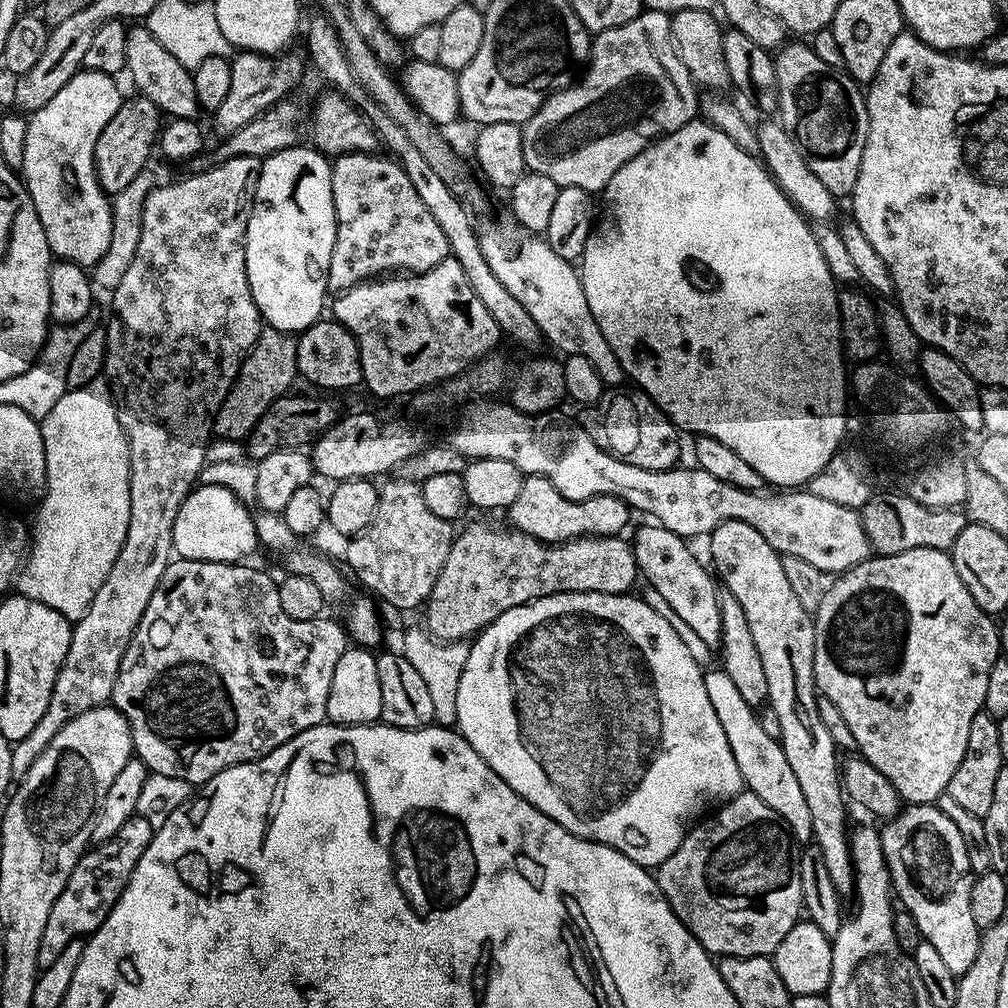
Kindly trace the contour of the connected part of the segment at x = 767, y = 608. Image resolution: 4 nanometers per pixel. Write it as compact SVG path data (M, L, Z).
M731 520L715 528L710 533L711 540L711 567L719 583L728 584L727 595L738 598L738 606L742 606L746 622L750 622L750 634L754 634L758 654L762 658L763 673L766 674L766 704L778 714L782 729L780 745L806 797L814 846L822 850L834 890L841 898L851 897L856 890L856 867L852 865L852 851L848 845L850 826L847 825L848 812L844 809L846 795L841 787L841 765L838 758L836 760L838 749L826 731L822 717L818 715L813 613L804 610L798 602L780 553L774 551L770 542L766 542L766 538L762 538L754 526Z

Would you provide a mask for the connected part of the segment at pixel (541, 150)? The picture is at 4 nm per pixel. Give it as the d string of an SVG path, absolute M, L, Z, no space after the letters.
M645 10L640 13L638 18L626 22L622 26L595 33L592 41L592 55L586 65L586 71L579 77L578 82L572 84L569 88L556 92L553 96L549 96L547 102L523 124L522 154L524 155L525 169L538 174L546 174L546 178L554 178L554 182L561 188L578 186L582 190L593 194L603 193L604 188L610 182L610 178L614 178L614 174L618 174L618 170L626 162L630 162L630 158L634 158L639 152L643 152L649 144L659 140L660 137L667 136L670 132L676 132L682 126L689 124L691 120L697 119L702 100L701 97L698 98L692 93L692 88L694 89L693 78L686 70L686 66L682 66L682 58L678 58L676 47L672 45L669 13Z

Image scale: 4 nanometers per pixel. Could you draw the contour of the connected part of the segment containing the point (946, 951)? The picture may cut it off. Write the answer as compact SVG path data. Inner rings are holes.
M908 804L896 816L889 819L879 829L882 842L882 854L886 858L888 873L892 879L894 896L902 903L903 911L908 912L918 922L923 943L934 946L938 955L942 957L943 964L950 969L950 974L957 978L966 974L978 954L980 934L982 929L974 922L970 911L970 890L974 873L970 866L970 858L966 854L966 842L962 842L962 834L958 834L958 826L942 814L942 810L936 804Z

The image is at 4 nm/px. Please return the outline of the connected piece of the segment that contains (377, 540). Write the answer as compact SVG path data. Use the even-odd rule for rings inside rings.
M388 478L383 483L379 485L380 497L378 506L374 510L374 518L358 535L347 541L348 549L345 550L344 556L348 559L353 574L369 588L365 589L373 597L381 601L384 599L392 608L416 608L419 604L421 607L434 590L438 574L442 574L446 554L450 554L450 546L454 539L454 524L451 520L438 518L438 514L430 514L426 498L422 498L419 484L399 478Z

